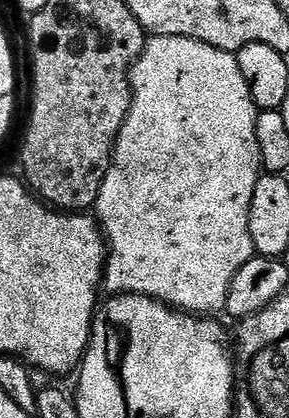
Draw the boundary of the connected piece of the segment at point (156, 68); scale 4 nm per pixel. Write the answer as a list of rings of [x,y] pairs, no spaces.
[[[151,36],[143,48],[135,65],[131,68],[131,109],[123,123],[123,129],[115,143],[115,153],[111,156],[111,165],[105,174],[105,182],[101,186],[101,194],[97,198],[94,211],[106,239],[107,266],[103,274],[103,284],[111,294],[130,294],[132,296],[148,296],[177,308],[180,312],[198,314],[203,318],[211,318],[222,313],[227,307],[229,286],[233,286],[233,278],[237,278],[237,270],[245,266],[257,255],[253,246],[253,238],[249,234],[249,206],[253,202],[253,190],[257,190],[257,182],[263,172],[261,150],[257,146],[257,118],[260,109],[255,107],[249,94],[249,86],[245,82],[245,74],[241,74],[239,57],[234,52],[226,52],[220,48],[209,46],[193,38],[180,36]]]

